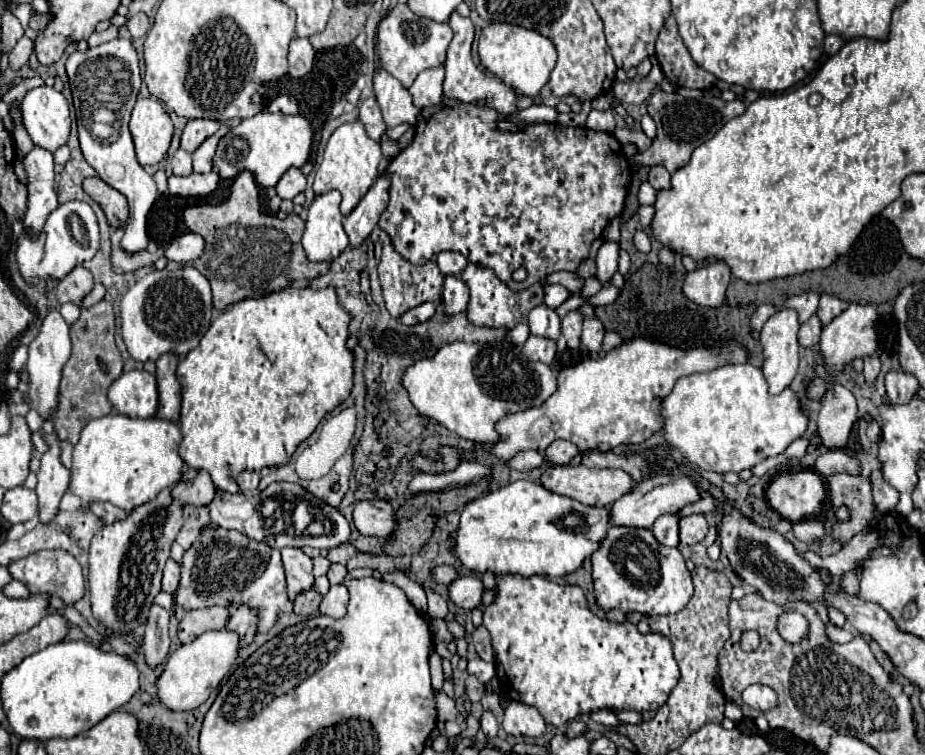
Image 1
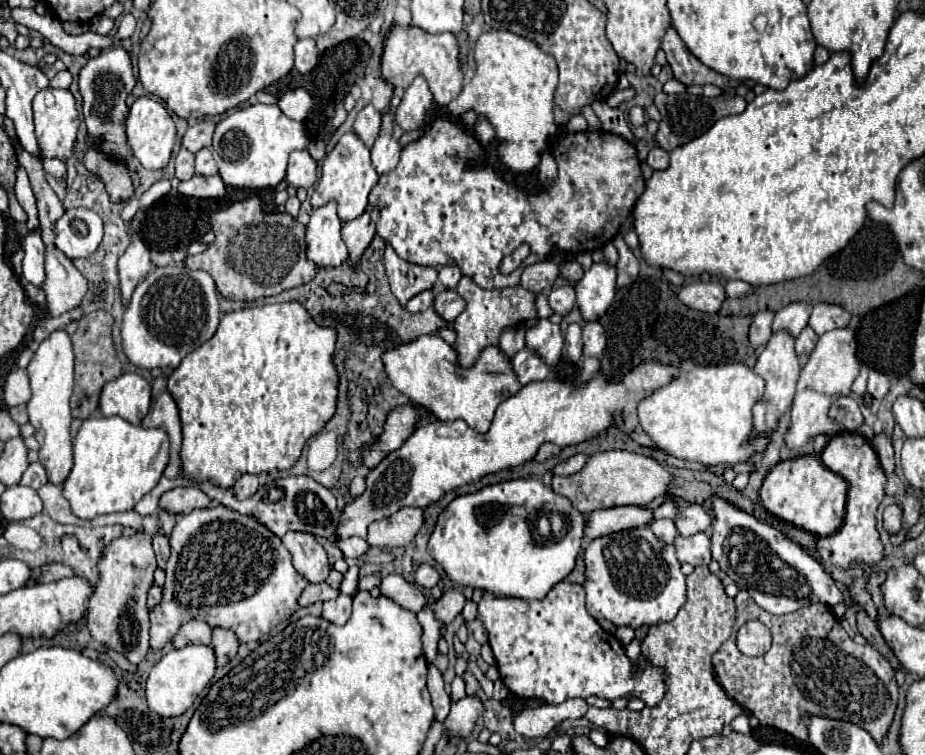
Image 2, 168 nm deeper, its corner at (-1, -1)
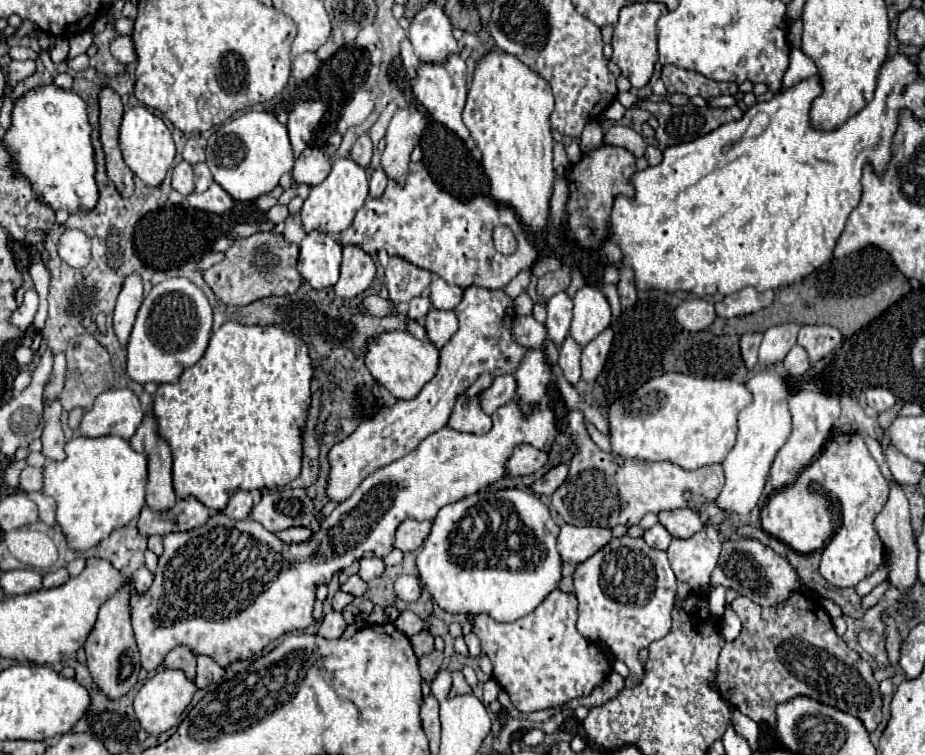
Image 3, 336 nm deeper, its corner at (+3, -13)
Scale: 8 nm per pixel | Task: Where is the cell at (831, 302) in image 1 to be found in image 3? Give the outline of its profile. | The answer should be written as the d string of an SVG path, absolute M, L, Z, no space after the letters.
M804 325L798 333L798 345L808 351L812 363L830 355L842 343L842 333L830 325Z

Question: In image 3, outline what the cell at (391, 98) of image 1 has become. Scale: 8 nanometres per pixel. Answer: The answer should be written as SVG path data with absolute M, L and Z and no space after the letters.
M382 167L374 169L370 175L370 197L382 195L382 191L386 189L386 183L388 183L388 175L384 173L384 169Z

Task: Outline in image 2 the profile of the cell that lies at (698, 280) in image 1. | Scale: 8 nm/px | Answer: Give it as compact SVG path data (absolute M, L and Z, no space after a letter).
M698 281L698 283L686 285L678 293L678 299L694 311L716 313L720 309L720 305L724 303L724 299L726 299L726 291L720 283L702 283L702 281Z

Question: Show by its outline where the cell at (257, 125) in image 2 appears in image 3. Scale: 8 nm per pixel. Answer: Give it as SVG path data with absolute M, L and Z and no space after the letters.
M248 111L232 121L226 121L208 139L206 165L214 181L236 201L254 201L270 193L284 173L292 171L294 153L290 147L286 127L266 111Z

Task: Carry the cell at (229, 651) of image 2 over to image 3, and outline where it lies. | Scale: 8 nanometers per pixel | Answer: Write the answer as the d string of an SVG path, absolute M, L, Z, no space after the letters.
M200 655L198 657L198 671L196 671L196 685L206 689L212 683L218 683L224 677L224 667L220 667L212 657Z

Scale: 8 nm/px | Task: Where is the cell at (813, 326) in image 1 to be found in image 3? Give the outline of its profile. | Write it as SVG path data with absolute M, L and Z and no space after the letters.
M794 345L790 349L790 353L786 355L786 359L784 359L784 367L792 377L804 375L810 369L810 359L808 359L806 349L800 347L800 345Z

